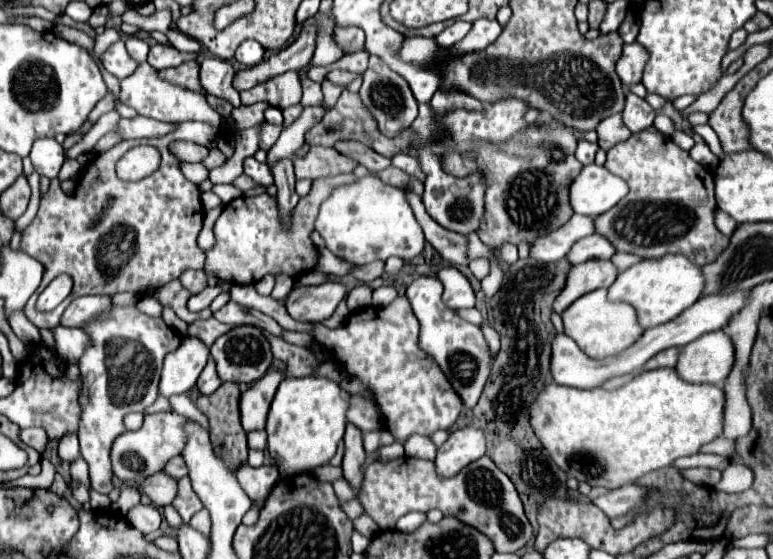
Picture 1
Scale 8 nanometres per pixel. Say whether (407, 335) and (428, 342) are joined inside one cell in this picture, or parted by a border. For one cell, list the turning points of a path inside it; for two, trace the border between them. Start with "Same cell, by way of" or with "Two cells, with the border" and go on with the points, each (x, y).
Two cells, with the border (405, 296), (420, 324), (419, 348), (435, 360), (443, 374), (447, 377)

